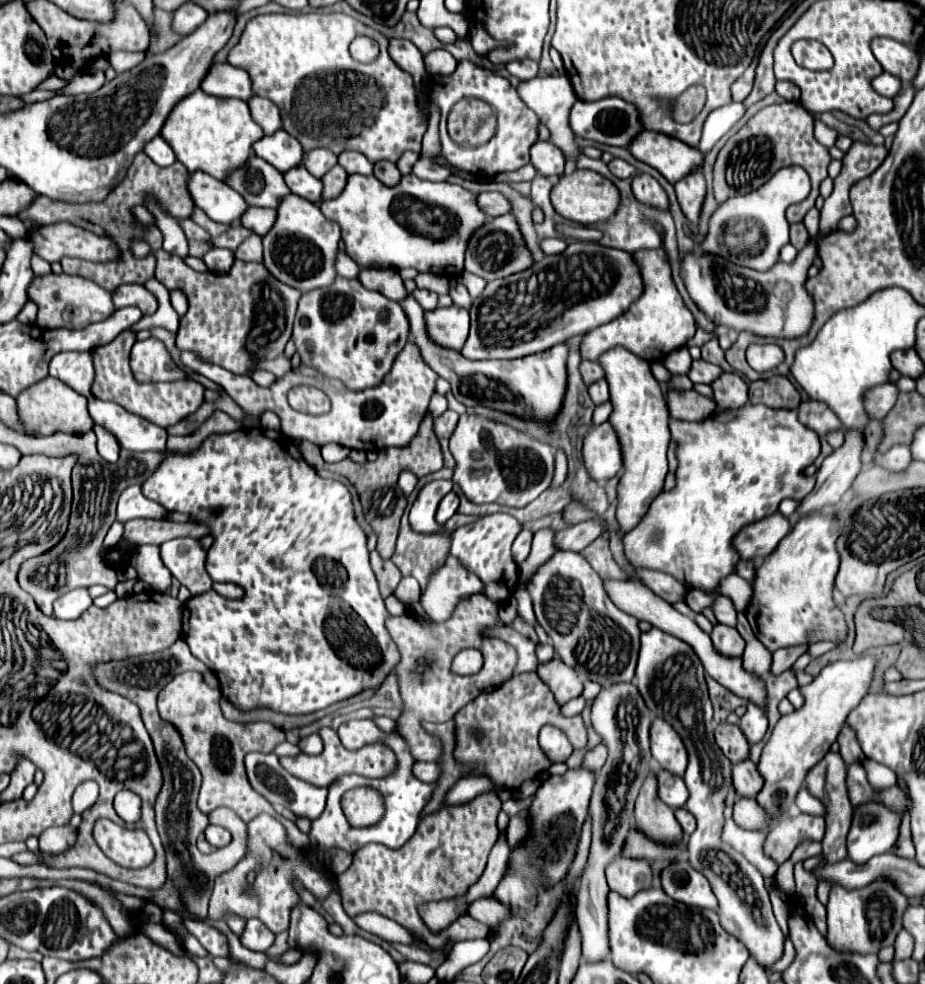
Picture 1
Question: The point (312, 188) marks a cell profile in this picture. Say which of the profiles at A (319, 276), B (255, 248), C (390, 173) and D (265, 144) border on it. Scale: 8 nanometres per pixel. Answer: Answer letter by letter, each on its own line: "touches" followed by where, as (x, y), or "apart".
A: touches (303, 198)
B: apart
C: apart
D: touches (292, 167)

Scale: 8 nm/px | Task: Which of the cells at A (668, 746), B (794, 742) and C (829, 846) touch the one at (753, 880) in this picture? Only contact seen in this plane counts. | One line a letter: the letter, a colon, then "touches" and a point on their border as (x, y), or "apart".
A: touches (678, 736)
B: apart
C: apart

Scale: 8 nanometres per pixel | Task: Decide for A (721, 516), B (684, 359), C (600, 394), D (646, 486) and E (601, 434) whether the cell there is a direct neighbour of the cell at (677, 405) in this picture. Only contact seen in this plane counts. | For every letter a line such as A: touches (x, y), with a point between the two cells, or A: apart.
A: touches (693, 420)
B: apart
C: apart
D: touches (666, 404)
E: apart

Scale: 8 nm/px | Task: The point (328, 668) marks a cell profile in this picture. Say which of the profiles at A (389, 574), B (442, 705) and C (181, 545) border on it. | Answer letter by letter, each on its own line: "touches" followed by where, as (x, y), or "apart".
A: touches (374, 576)
B: touches (393, 641)
C: touches (206, 569)

